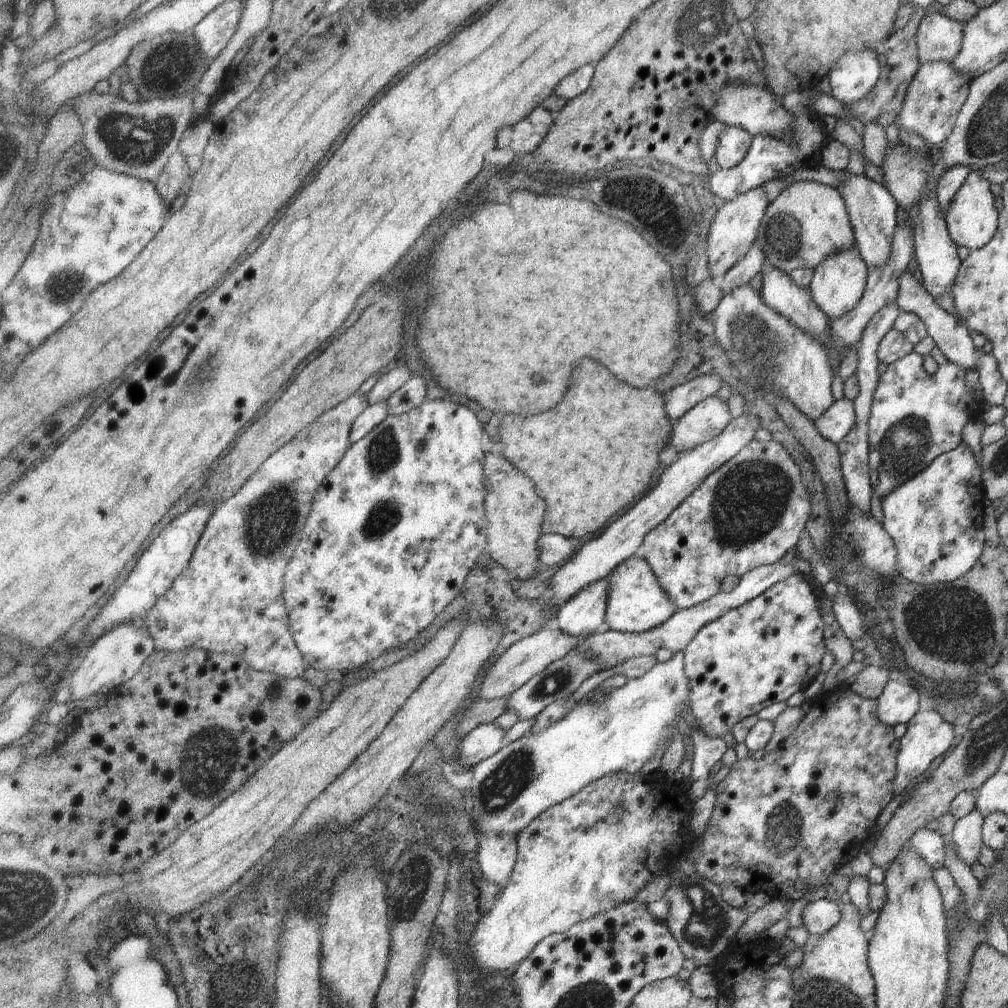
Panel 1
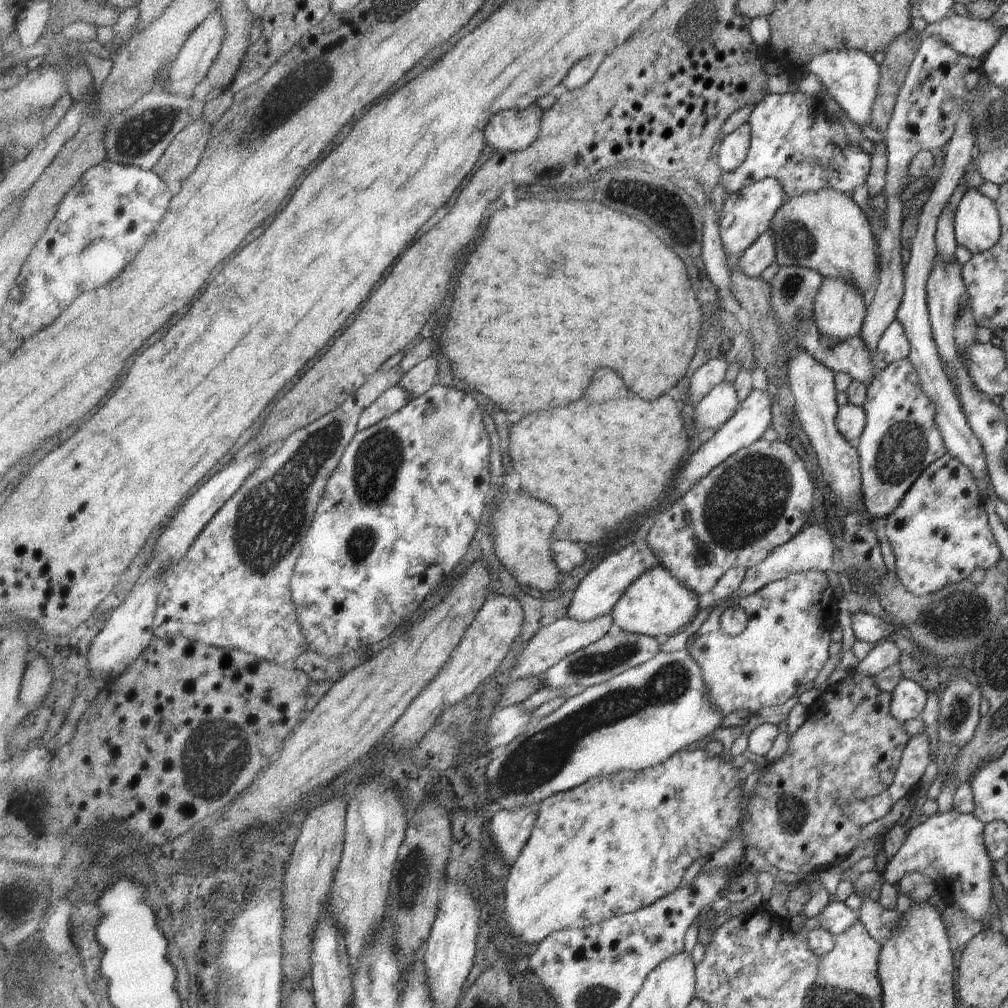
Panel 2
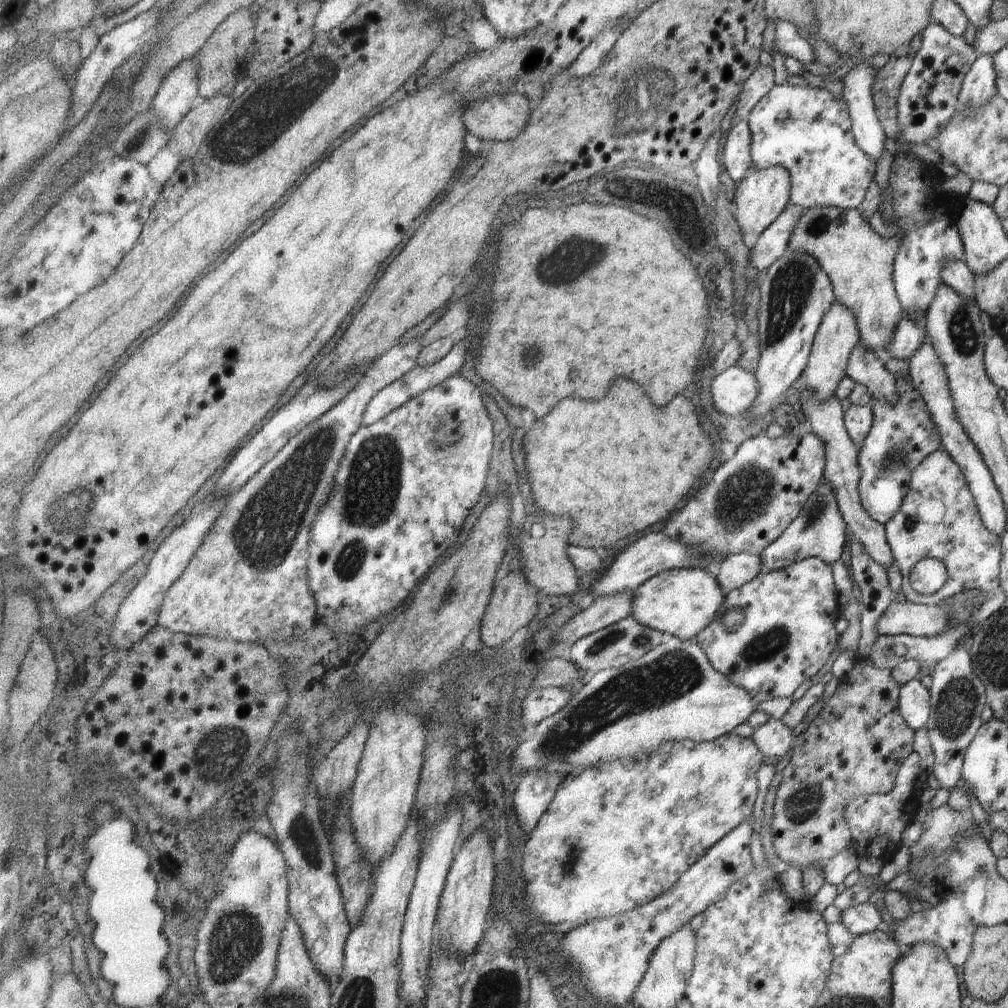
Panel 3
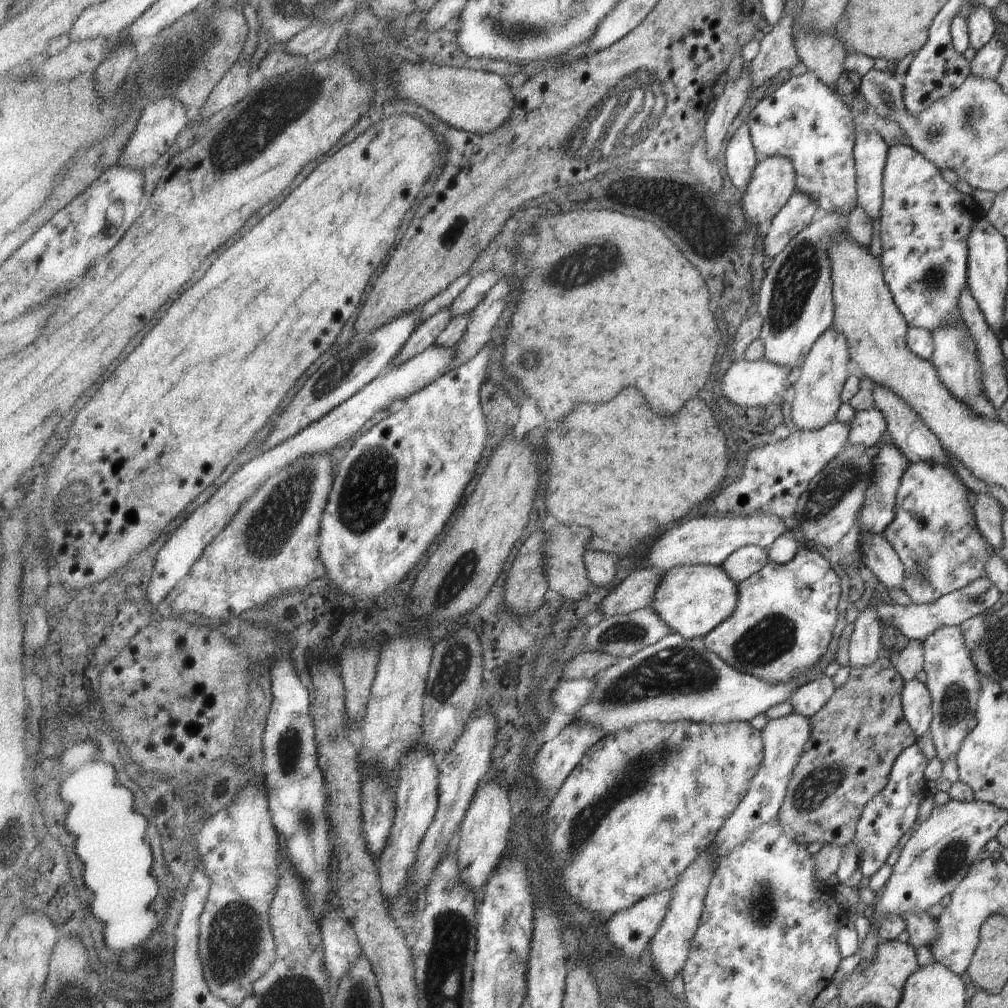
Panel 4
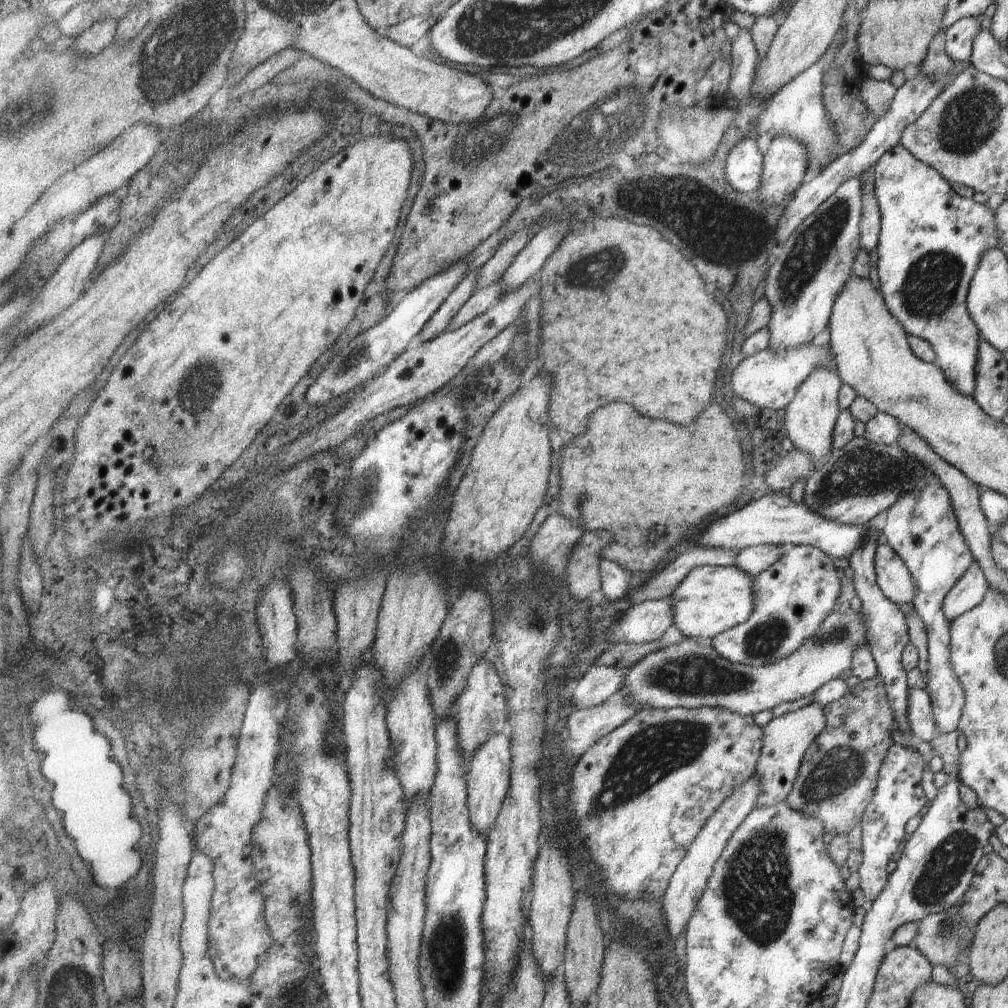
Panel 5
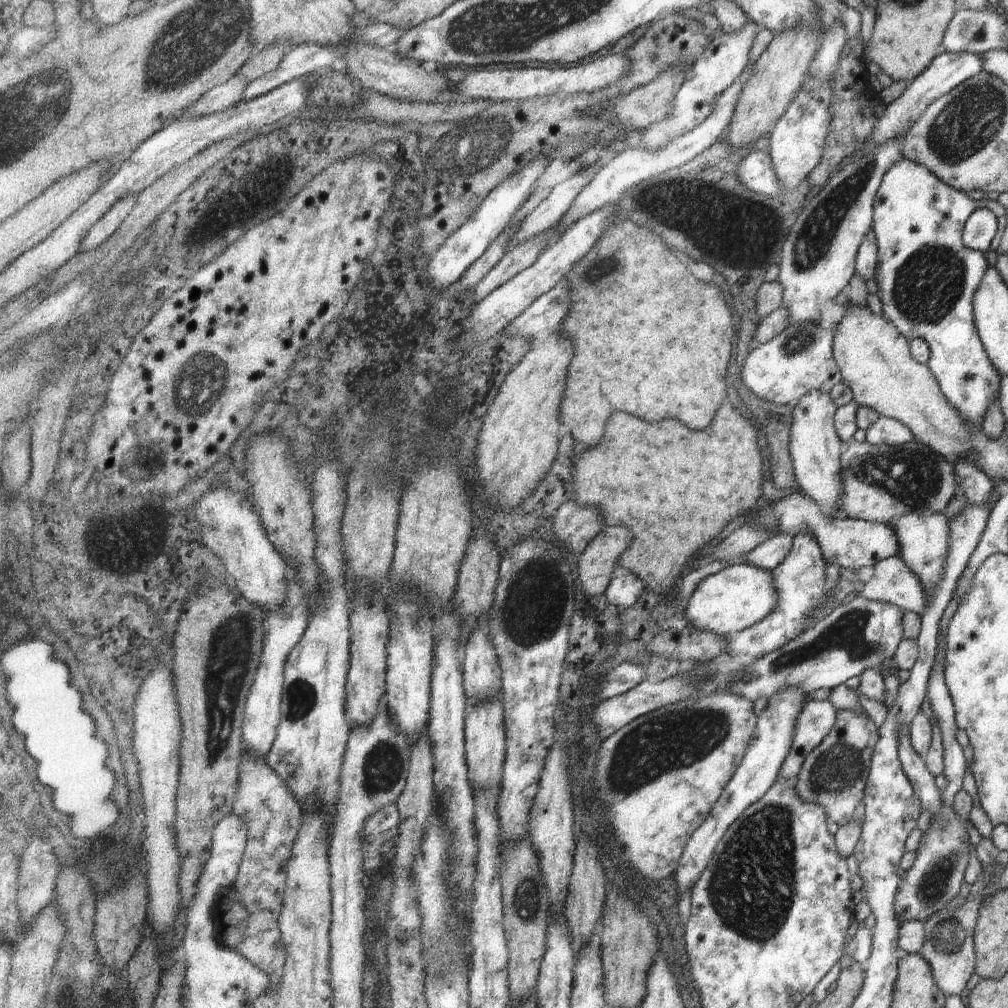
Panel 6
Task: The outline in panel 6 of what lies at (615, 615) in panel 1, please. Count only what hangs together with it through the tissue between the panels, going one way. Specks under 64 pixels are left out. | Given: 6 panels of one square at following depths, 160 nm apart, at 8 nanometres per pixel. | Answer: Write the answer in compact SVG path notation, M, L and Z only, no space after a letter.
M741 562L704 578L692 592L680 622L727 638L760 623L776 610L777 603L778 592L772 571Z

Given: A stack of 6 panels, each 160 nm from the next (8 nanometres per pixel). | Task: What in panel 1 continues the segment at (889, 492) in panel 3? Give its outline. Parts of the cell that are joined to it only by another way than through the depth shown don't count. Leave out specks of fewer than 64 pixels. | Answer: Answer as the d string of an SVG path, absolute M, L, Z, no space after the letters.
M936 347L929 356L937 364L933 374L927 374L921 356L911 352L890 363L877 378L867 418L867 476L878 500L924 470L937 456L958 446L963 426L982 406L965 386L966 372L945 360Z

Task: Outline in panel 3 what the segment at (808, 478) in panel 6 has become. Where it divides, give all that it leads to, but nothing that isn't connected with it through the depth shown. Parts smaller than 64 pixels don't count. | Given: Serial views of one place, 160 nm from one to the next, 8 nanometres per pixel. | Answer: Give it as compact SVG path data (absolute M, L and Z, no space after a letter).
M835 298L817 327L807 366L804 368L803 376L800 376L800 380L803 380L801 391L817 400L827 400L833 397L837 383L846 376L844 368L853 345L859 342L858 338L854 316L849 309L846 309L840 302L836 302Z

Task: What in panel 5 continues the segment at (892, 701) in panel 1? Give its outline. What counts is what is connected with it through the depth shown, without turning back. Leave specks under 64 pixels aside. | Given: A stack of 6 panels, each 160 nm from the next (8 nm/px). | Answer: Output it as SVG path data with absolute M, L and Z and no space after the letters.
M923 688L908 690L906 717L917 741L929 742L935 734L930 698Z

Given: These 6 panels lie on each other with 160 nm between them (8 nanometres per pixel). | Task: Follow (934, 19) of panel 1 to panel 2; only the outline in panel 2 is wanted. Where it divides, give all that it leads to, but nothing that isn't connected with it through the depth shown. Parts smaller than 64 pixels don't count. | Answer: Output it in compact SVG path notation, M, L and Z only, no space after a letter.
M953 15L925 26L922 37L935 36L951 46L957 54L982 60L1003 31L1003 28L988 21Z

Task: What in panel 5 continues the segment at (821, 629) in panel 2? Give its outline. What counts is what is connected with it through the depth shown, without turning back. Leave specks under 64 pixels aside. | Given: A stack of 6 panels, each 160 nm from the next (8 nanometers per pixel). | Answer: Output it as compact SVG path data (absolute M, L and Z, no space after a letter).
M787 545L779 560L765 572L759 573L754 580L752 589L755 593L755 611L752 612L751 619L717 635L712 639L711 646L734 663L766 667L788 657L815 635L820 624L828 618L831 606L839 596L839 580L827 553L823 554L821 549L811 545Z

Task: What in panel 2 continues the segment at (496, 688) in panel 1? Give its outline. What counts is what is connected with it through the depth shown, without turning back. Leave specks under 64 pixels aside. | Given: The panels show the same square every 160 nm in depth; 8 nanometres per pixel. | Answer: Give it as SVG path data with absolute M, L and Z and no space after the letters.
M605 614L605 616L599 616L599 618L589 620L589 622L579 622L575 618L566 617L553 622L549 626L545 626L543 630L525 645L525 649L519 654L519 660L517 660L515 668L510 670L508 674L499 677L501 683L510 682L511 680L524 680L525 678L540 676L548 672L567 656L607 636L609 628L613 626L613 623L612 614Z

